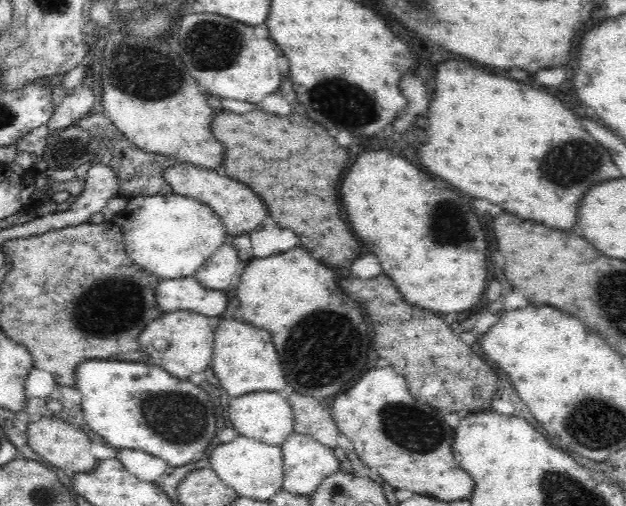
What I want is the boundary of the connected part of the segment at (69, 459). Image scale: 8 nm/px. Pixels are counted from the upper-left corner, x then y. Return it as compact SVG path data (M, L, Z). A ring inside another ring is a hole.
M45 413L41 415L38 420L30 421L26 424L26 443L28 447L42 457L48 466L54 466L58 472L58 478L62 480L62 484L70 484L70 478L74 476L74 472L90 472L96 466L96 458L90 453L89 446L93 444L88 438L88 435L80 429L68 416L52 417Z

